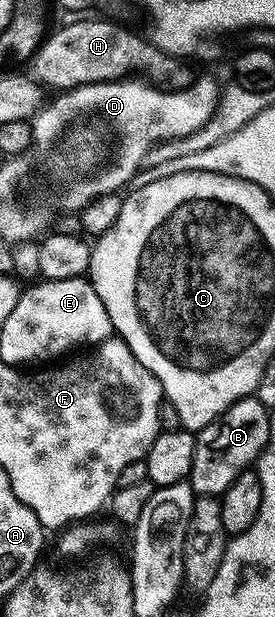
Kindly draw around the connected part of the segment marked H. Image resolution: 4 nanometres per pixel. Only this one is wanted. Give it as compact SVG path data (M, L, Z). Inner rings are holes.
M84 16L81 22L72 22L61 30L53 29L41 42L30 59L31 77L41 86L53 91L74 90L95 82L119 82L129 76L139 76L161 90L184 90L194 81L194 73L183 57L167 54L147 37L139 38L112 22L103 22L100 16Z

